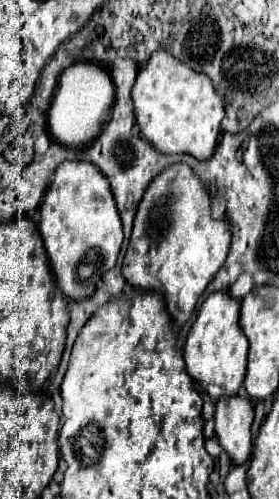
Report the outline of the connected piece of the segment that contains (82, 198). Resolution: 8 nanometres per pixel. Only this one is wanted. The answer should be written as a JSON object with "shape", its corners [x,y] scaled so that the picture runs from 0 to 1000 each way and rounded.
{"shape":[[[315,323],[215,327],[143,411],[136,459],[208,575],[244,603],[287,603],[330,591],[366,551],[416,531],[437,491],[430,427],[373,347]]]}

